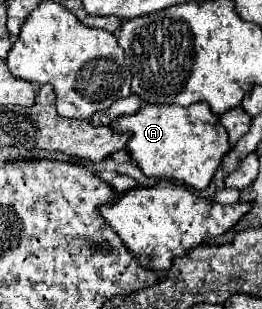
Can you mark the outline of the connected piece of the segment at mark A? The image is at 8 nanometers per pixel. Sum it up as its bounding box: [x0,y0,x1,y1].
[108,103,230,191]

